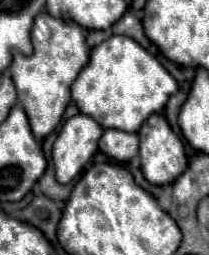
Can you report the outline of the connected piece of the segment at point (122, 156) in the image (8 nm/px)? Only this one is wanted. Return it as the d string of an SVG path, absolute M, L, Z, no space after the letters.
M104 130L100 150L116 162L130 162L138 156L138 136L124 130Z

